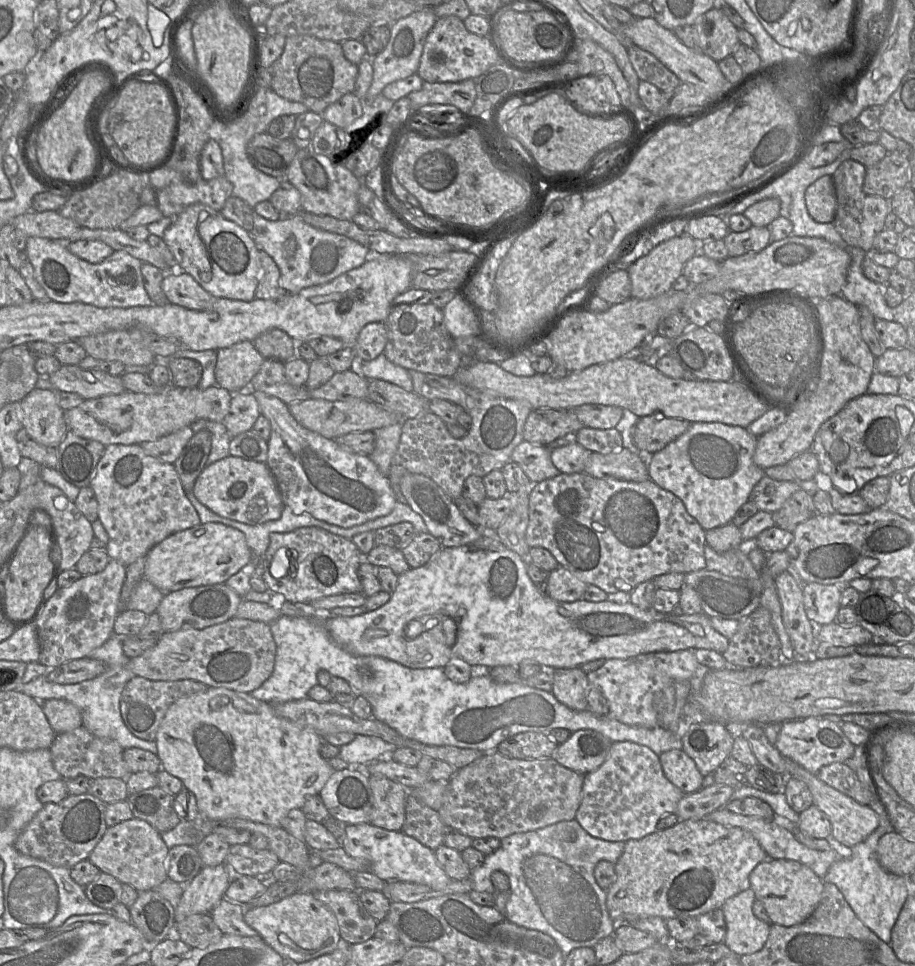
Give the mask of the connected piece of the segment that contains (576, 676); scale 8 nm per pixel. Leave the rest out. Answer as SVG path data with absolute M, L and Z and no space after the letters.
M580 667L548 670L552 670L553 687L551 693L556 699L572 710L586 710L588 707L586 700L587 674Z

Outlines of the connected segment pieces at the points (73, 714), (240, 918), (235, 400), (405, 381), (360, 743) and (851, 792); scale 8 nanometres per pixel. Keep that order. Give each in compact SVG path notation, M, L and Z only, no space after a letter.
M48 699L42 704L43 712L56 734L82 726L80 710L72 703L61 699Z
M223 898L210 912L215 924L223 934L258 936L259 933L244 921L245 906Z
M240 390L232 394L230 410L223 422L230 437L234 437L252 430L260 415L258 402L251 390Z
M383 353L371 361L363 361L355 356L351 370L366 379L384 380L408 392L413 391L408 370L389 361Z
M358 734L353 741L339 747L338 757L348 764L369 764L388 757L395 748L379 737Z
M835 762L823 766L816 773L816 776L861 805L870 806L871 801L873 801L873 793L860 782L856 772L845 763Z

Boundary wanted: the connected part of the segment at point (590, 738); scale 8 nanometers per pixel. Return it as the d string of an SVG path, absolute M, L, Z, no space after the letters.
M589 729L577 730L551 756L560 765L579 774L593 772L605 761L612 742Z

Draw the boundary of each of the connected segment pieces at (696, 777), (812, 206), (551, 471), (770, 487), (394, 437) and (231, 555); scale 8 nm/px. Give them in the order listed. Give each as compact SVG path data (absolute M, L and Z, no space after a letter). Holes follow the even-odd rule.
M672 749L661 753L659 761L667 780L684 794L696 792L703 787L704 776L682 749Z
M825 175L810 184L804 194L805 205L810 217L817 223L832 223L837 199L833 178Z
M523 440L511 454L511 461L518 464L532 484L560 474L551 460L548 446L532 444Z
M764 474L753 487L749 500L759 510L775 512L779 510L790 496L798 491L800 486L793 481L778 481Z
M396 423L373 432L375 433L375 446L369 457L380 472L388 477L393 457L399 446L402 424Z
M201 523L152 547L145 556L144 578L167 594L183 588L224 584L252 560L253 553L242 532L221 523ZM224 554L228 555L227 562L221 562Z

